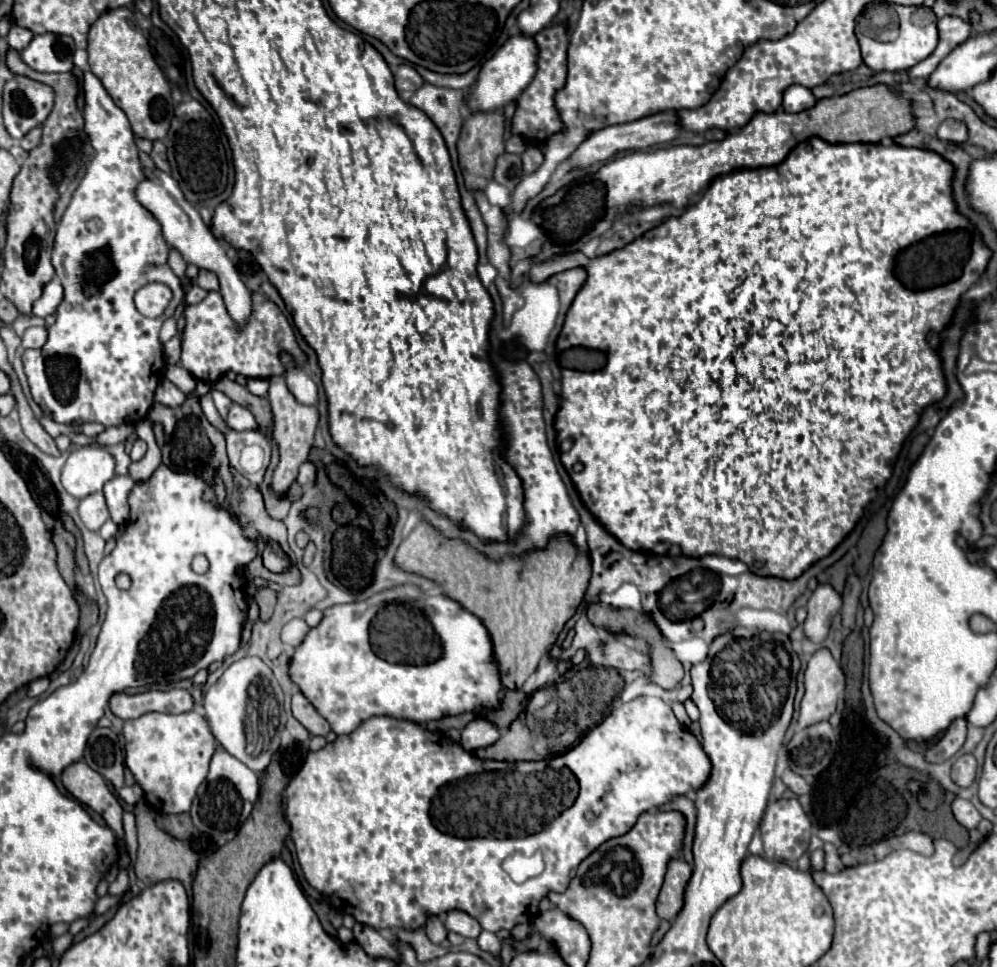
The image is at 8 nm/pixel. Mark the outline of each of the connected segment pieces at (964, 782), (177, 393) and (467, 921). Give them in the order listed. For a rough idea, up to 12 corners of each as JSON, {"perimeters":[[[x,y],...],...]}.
{"perimeters":[[[973,753],[953,763],[951,777],[957,785],[969,787],[977,775]],[[163,379],[155,399],[167,407],[177,407],[185,395],[169,379]],[[449,911],[445,927],[463,937],[481,933],[481,925],[465,911]]]}

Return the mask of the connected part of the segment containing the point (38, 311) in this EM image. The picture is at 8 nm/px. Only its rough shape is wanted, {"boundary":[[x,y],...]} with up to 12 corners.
{"boundary":[[59,279],[45,285],[33,303],[33,315],[53,315],[63,299]]}

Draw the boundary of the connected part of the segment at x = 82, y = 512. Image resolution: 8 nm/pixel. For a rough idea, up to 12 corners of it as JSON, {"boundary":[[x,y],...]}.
{"boundary":[[103,493],[83,497],[79,517],[87,529],[99,531],[109,519]]}

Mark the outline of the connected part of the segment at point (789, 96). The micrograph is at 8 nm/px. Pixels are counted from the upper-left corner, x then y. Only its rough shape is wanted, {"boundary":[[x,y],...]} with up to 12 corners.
{"boundary":[[791,85],[783,95],[783,111],[799,113],[815,105],[813,93]]}

